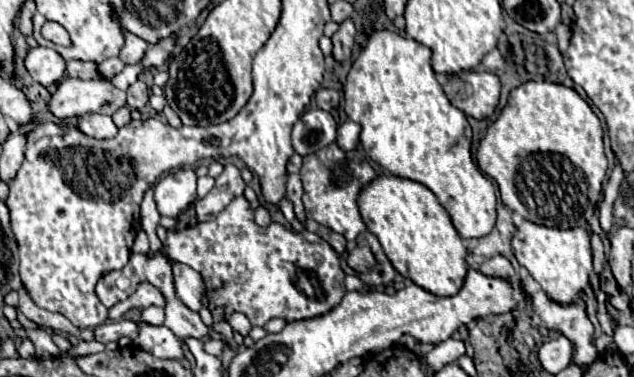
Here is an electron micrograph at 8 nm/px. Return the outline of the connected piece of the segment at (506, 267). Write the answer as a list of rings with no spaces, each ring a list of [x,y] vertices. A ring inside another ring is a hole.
[[[495,256],[495,258],[489,258],[487,262],[481,264],[479,268],[485,276],[493,276],[493,278],[505,278],[505,280],[513,280],[515,278],[515,270],[511,266],[511,262],[503,256]]]

